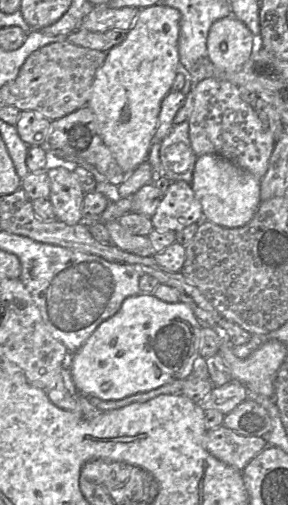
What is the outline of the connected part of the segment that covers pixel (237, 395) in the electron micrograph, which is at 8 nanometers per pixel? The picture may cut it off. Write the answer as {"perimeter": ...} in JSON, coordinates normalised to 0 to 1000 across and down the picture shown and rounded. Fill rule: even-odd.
{"perimeter":[[[806,754],[767,766],[740,766],[691,800],[712,814],[750,812],[785,822],[861,790],[861,770],[830,756]]]}

